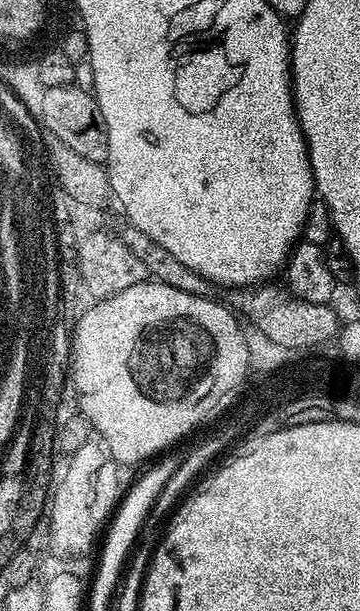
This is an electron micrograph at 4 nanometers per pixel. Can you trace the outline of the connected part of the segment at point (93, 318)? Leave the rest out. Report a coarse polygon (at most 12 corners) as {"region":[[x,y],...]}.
{"region":[[150,278],[79,319],[72,383],[118,465],[242,380],[220,299]]}

